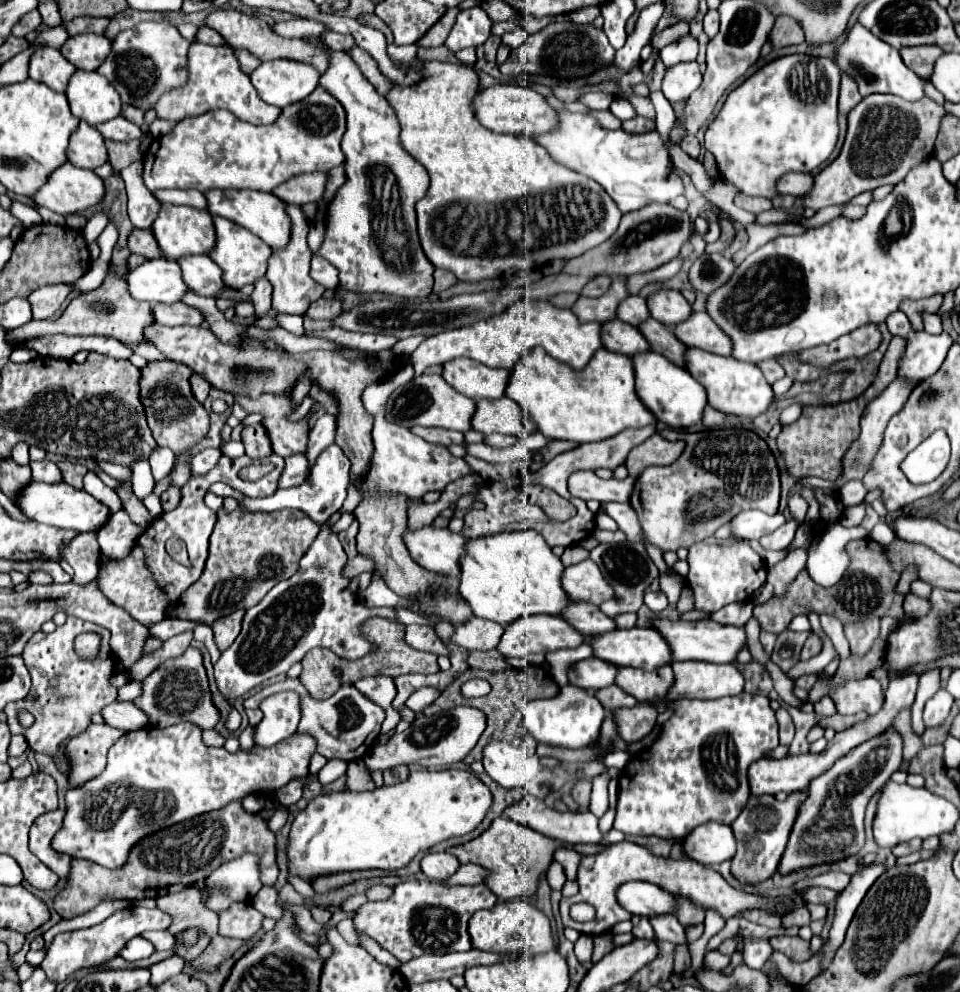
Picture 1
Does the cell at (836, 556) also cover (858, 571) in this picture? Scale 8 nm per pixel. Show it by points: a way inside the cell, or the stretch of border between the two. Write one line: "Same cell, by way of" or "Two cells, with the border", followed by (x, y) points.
Two cells, with the border (805, 569), (819, 586), (834, 586), (841, 580), (851, 565), (848, 543), (853, 540), (868, 539)

